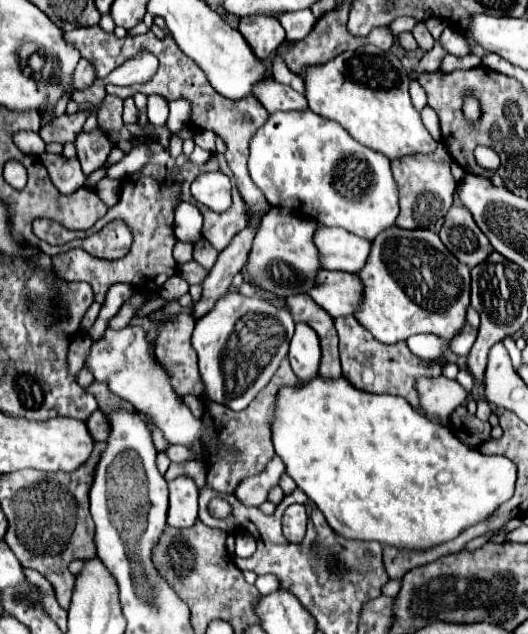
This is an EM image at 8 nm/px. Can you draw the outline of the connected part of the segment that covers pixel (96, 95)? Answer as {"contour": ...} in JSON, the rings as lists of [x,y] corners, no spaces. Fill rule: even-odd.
{"contour":[[[95,79],[93,85],[87,87],[85,91],[73,91],[71,99],[73,99],[73,101],[89,101],[91,105],[99,107],[99,105],[103,103],[105,95],[107,95],[107,93],[105,93],[105,85],[107,85],[107,83],[109,83],[107,79]]]}

